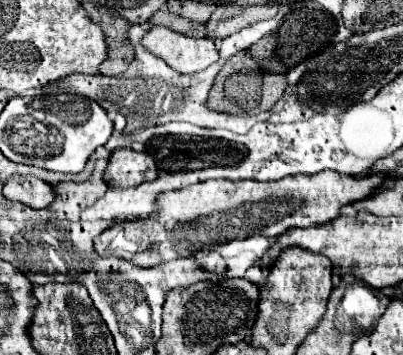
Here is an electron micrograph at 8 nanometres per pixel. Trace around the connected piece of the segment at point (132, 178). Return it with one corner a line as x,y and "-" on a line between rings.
116,149
104,171
104,183
110,187
136,187
156,177
156,163
148,153

